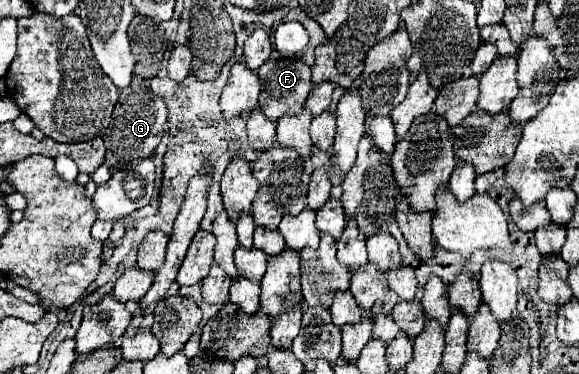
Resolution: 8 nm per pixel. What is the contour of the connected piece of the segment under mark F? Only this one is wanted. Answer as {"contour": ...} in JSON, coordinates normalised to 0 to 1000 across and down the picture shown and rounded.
{"contour":[[[463,158],[446,184],[446,211],[453,227],[449,297],[470,324],[480,324],[484,313],[491,313],[497,302],[504,302],[504,307],[518,302],[532,249],[542,233],[535,217],[535,179],[525,174],[518,158]]]}

